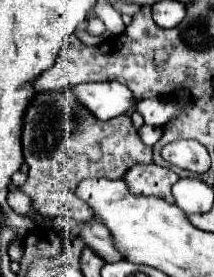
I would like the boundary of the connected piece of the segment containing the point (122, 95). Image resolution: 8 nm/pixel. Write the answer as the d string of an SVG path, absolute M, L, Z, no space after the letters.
M91 82L73 86L69 90L79 102L83 102L83 106L87 106L101 120L121 116L135 104L131 90L121 82Z

